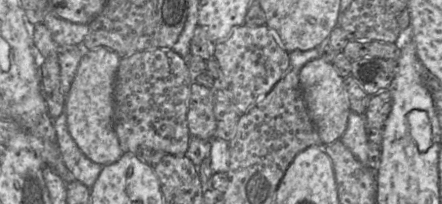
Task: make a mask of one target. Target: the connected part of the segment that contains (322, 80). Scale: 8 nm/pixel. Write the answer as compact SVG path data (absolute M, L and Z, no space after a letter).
M320 57L307 62L300 69L298 75L307 109L317 128L322 144L328 145L341 139L347 128L348 116L351 112L344 78L338 74L330 62L324 61Z

